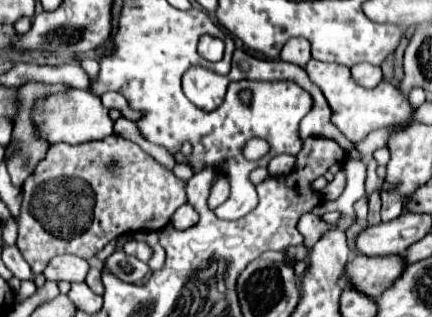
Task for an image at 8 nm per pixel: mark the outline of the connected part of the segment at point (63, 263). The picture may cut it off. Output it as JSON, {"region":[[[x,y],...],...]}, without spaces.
{"region":[[[56,256],[46,266],[46,280],[66,280],[66,282],[84,282],[90,266],[78,256]]]}

